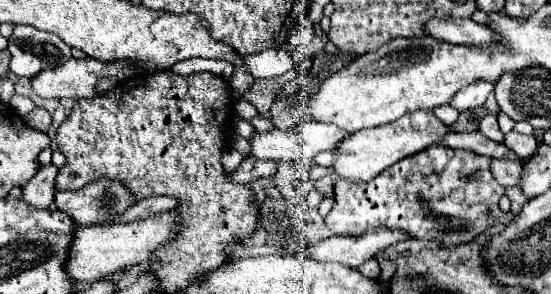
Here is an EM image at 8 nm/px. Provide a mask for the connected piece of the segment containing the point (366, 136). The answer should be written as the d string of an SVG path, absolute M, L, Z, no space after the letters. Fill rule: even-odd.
M424 110L404 114L402 118L390 122L390 124L358 130L350 138L346 138L346 142L342 142L340 150L336 152L336 162L332 164L334 174L342 176L342 178L352 178L352 180L370 180L370 178L374 178L374 174L380 174L386 166L392 166L394 162L398 162L410 154L416 154L434 144L440 144L440 140L448 132L450 132L448 124L444 124L432 112L424 112Z

